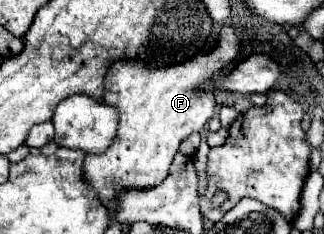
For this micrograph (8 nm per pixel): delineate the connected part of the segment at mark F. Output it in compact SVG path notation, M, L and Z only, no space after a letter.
M226 26L226 28L222 28L220 42L212 52L196 54L192 60L186 60L182 64L150 70L142 62L116 62L110 68L110 74L106 74L106 82L104 82L102 102L118 108L118 132L116 132L112 146L104 154L98 154L98 156L88 154L86 156L84 174L82 174L86 184L94 186L100 202L110 210L110 214L116 212L118 194L122 190L158 186L168 176L168 168L170 168L170 164L178 152L180 142L186 140L192 132L200 132L216 112L214 92L202 94L200 86L210 78L220 78L224 74L224 68L228 68L230 62L236 58L238 50L240 50L240 40L238 40L236 32L230 26Z

